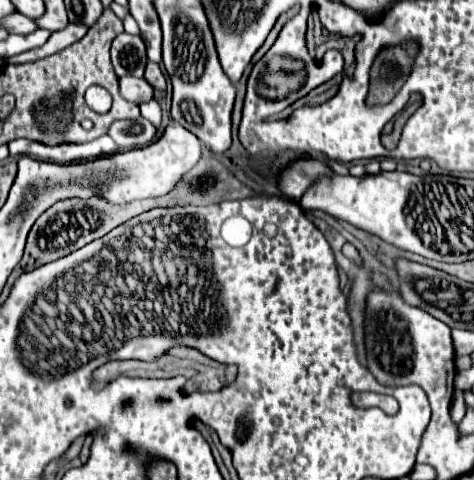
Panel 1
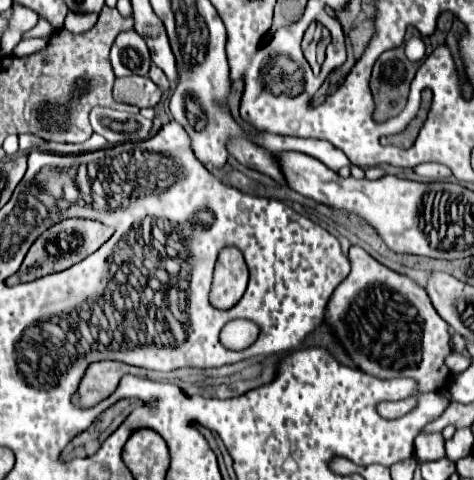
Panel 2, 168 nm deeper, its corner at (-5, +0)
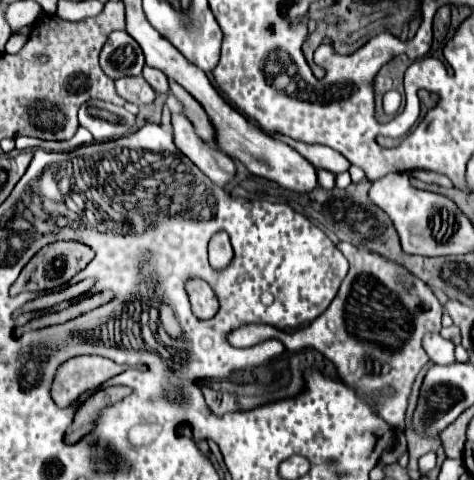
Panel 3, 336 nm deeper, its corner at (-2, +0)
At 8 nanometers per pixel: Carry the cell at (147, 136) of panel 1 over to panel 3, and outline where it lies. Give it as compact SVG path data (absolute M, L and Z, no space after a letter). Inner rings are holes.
M89 99L79 109L79 125L89 129L97 143L103 143L131 135L135 131L135 115L131 115L125 107Z

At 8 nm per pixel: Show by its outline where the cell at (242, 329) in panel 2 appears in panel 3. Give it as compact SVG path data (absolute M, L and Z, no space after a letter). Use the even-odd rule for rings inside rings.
M339 243L337 247L351 265L349 273L327 311L313 319L309 327L285 333L270 325L251 323L229 331L227 341L233 347L251 347L275 337L283 341L289 351L315 347L335 363L341 381L363 391L361 395L373 395L373 391L393 385L397 393L385 399L381 407L377 407L377 413L395 429L403 429L411 387L419 371L429 363L421 341L427 333L441 331L443 307L433 291L405 267L349 243Z

